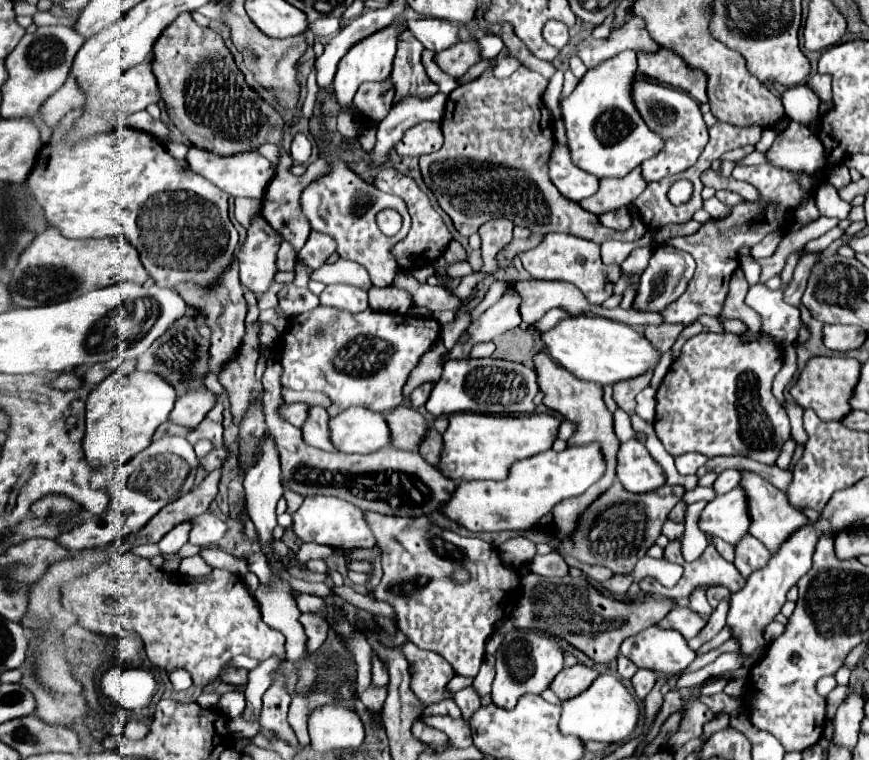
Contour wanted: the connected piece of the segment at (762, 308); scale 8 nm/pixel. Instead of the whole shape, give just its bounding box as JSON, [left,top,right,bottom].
[746,283,802,349]

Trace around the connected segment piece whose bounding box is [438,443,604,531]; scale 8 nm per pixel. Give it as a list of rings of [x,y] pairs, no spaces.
[[[598,443],[568,447],[562,453],[544,451],[514,463],[504,481],[460,481],[450,501],[438,505],[438,511],[466,527],[468,531],[522,531],[532,529],[566,497],[582,495],[604,473],[604,459]]]

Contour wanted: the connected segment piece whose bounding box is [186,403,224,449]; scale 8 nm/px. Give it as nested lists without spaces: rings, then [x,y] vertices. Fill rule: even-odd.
[[[216,403],[216,405],[214,405],[214,409],[206,415],[206,419],[204,419],[198,427],[194,427],[194,429],[186,435],[186,439],[188,439],[192,445],[194,445],[194,443],[198,443],[200,439],[208,439],[208,441],[212,441],[212,445],[214,445],[216,449],[224,447],[224,427],[222,425],[223,410],[224,406],[222,403]]]

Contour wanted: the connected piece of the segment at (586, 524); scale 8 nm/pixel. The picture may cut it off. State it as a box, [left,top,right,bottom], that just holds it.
[554,481,684,573]

